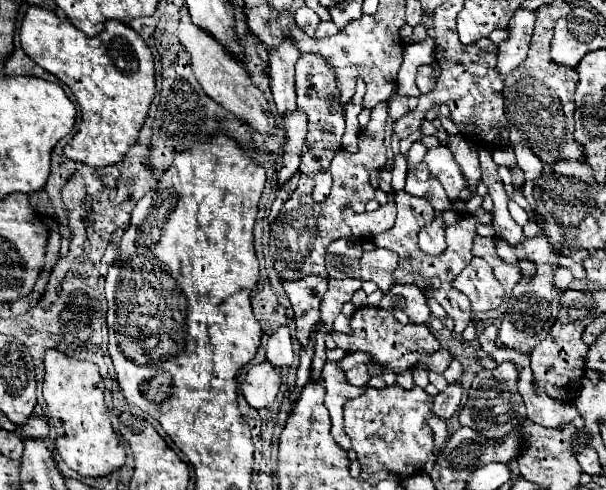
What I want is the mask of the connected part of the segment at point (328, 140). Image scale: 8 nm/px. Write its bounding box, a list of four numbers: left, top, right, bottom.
[296,53,344,201]

